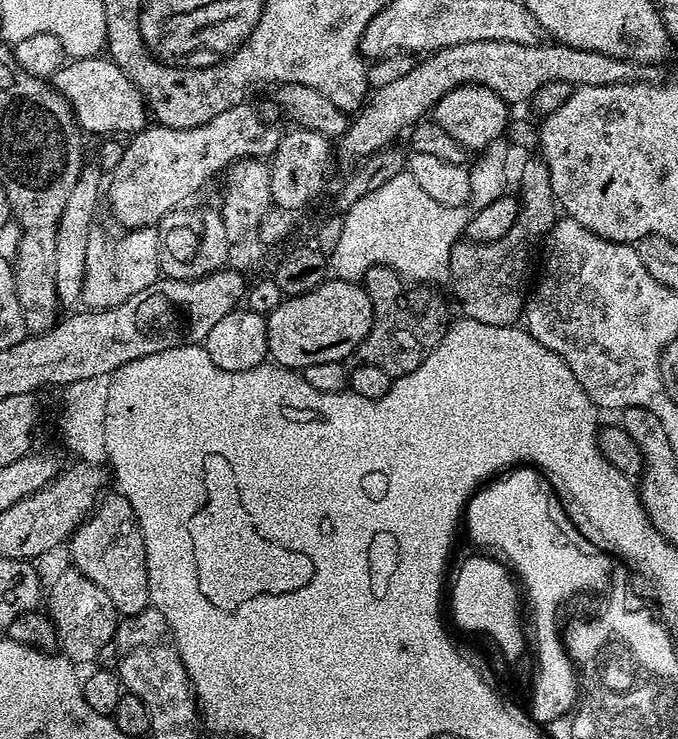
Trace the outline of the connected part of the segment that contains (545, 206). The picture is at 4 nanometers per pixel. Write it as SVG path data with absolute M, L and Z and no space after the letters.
M533 154L528 157L520 168L518 180L520 192L517 191L518 216L510 230L492 243L474 243L472 240L462 238L454 242L450 252L450 286L463 310L463 317L468 320L485 323L490 326L513 327L523 315L524 303L530 290L532 266L536 250L543 240L551 233L558 219L558 205L550 184L549 167L543 157Z

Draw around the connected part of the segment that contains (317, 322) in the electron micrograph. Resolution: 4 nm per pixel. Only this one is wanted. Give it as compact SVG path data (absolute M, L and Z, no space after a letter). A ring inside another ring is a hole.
M329 278L310 294L285 298L268 313L268 355L281 368L303 370L318 362L344 362L370 334L372 303L363 283Z

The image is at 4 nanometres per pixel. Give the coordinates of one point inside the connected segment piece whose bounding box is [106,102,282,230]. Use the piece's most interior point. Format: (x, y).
(161, 167)

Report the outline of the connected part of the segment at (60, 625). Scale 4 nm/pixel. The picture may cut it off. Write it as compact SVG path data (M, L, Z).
M72 566L58 573L52 589L47 589L46 615L56 628L59 651L76 666L99 661L102 646L113 643L116 635L118 613L114 602L110 602L110 594Z

